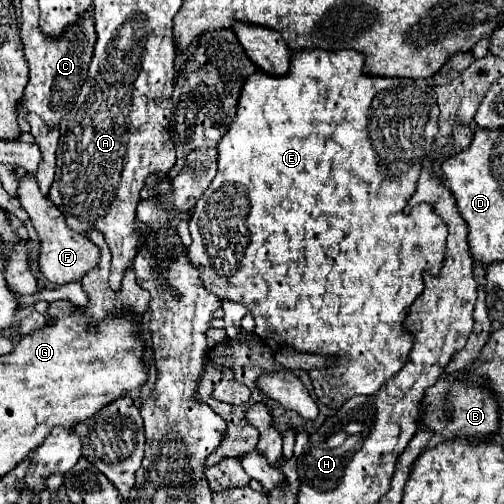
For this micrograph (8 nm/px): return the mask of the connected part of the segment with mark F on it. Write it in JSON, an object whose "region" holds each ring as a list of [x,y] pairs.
{"region":[[[25,176],[19,184],[17,198],[21,200],[21,206],[29,214],[37,238],[39,238],[39,270],[41,274],[53,282],[53,284],[69,284],[69,282],[79,282],[89,270],[93,270],[99,262],[99,248],[85,236],[75,234],[73,230],[67,228],[65,216],[57,210],[57,206],[39,192],[35,176]]]}

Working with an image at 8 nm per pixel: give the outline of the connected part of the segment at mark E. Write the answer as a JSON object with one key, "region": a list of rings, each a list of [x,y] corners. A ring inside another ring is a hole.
{"region":[[[303,50],[291,56],[291,68],[285,76],[267,76],[257,70],[247,78],[239,104],[235,122],[229,126],[227,136],[221,138],[219,150],[219,168],[217,176],[197,202],[193,210],[193,218],[189,222],[189,232],[193,244],[187,250],[189,260],[201,268],[203,286],[215,292],[221,300],[239,302],[249,308],[255,318],[255,334],[265,340],[275,340],[281,346],[291,346],[297,352],[307,354],[325,354],[333,358],[331,368],[313,370],[315,376],[309,376],[313,382],[315,396],[325,404],[339,408],[339,402],[355,394],[375,394],[389,378],[393,378],[405,364],[407,354],[413,346],[411,334],[403,332],[403,322],[409,314],[411,304],[423,294],[425,282],[423,272],[439,274],[443,266],[445,238],[447,226],[439,216],[435,216],[429,204],[419,204],[411,210],[411,214],[403,214],[415,184],[421,174],[423,160],[431,154],[433,142],[437,138],[437,118],[439,108],[435,100],[435,90],[425,80],[409,80],[409,78],[373,78],[361,72],[363,54],[355,50],[341,52],[325,52],[325,50]],[[243,226],[249,232],[249,240],[243,240]]]}

